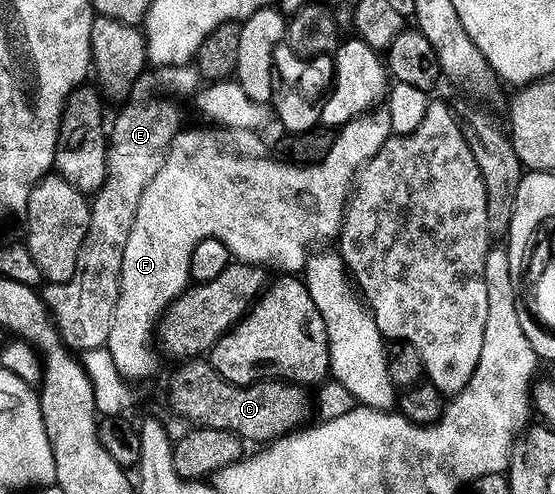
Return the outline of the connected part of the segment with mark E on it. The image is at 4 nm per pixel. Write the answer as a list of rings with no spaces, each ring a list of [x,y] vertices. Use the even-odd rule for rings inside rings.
[[[170,64],[168,66],[157,66],[152,70],[142,72],[141,77],[135,82],[131,94],[120,105],[121,113],[114,120],[111,120],[111,127],[107,132],[107,170],[105,181],[100,190],[92,197],[89,210],[89,229],[87,230],[79,258],[75,266],[75,274],[66,284],[46,283],[43,288],[43,299],[53,317],[53,325],[61,336],[61,342],[66,348],[74,353],[93,352],[96,348],[104,349],[109,342],[109,331],[111,330],[111,318],[117,294],[119,292],[119,274],[121,273],[121,259],[123,258],[123,246],[127,240],[129,227],[133,221],[133,215],[137,209],[137,203],[141,197],[141,191],[145,184],[163,166],[165,156],[169,153],[171,142],[176,138],[177,133],[182,131],[181,108],[169,96],[192,97],[198,91],[199,73],[196,67],[189,64]]]

